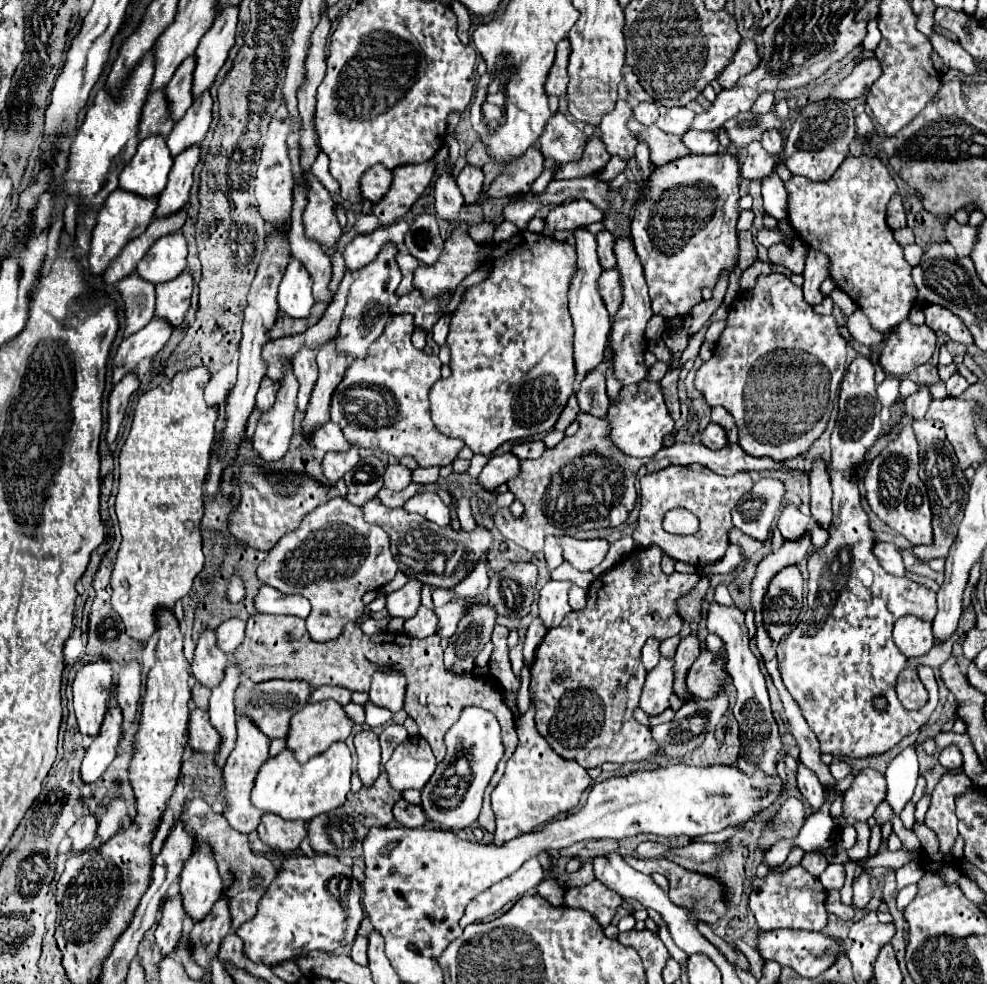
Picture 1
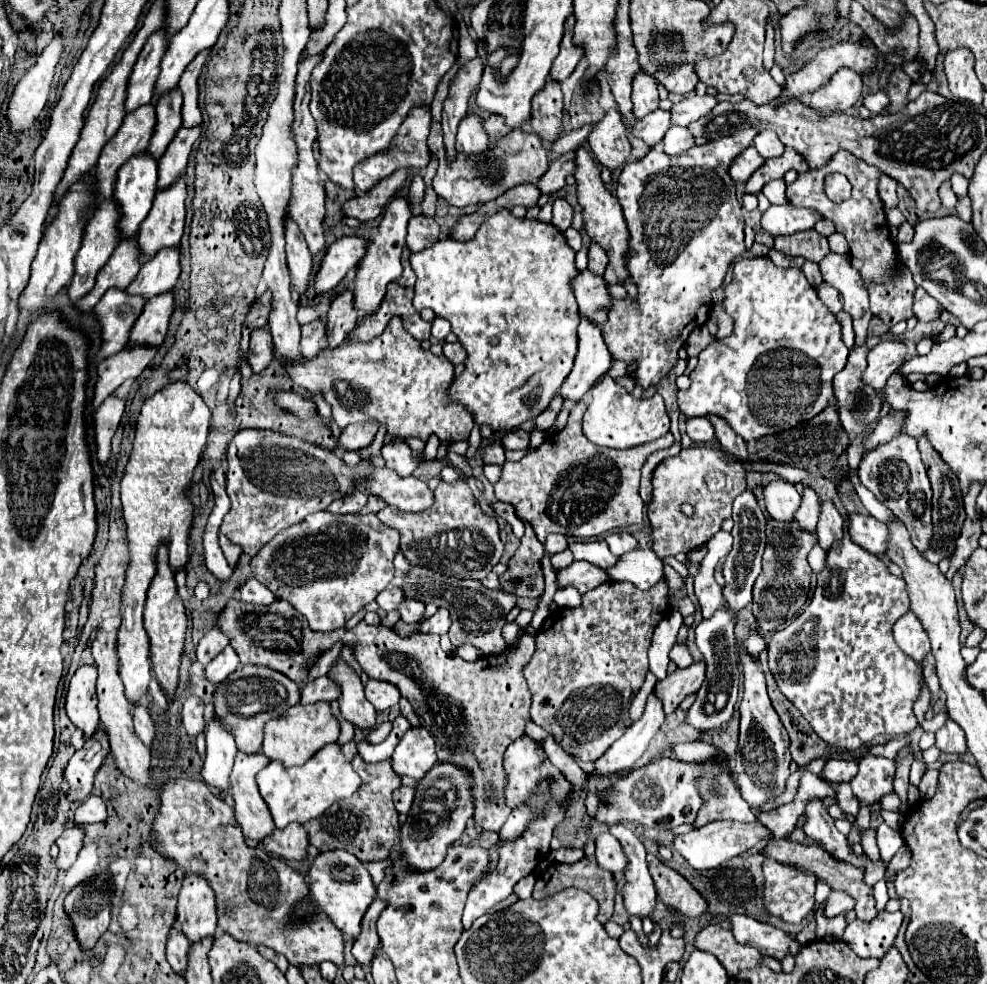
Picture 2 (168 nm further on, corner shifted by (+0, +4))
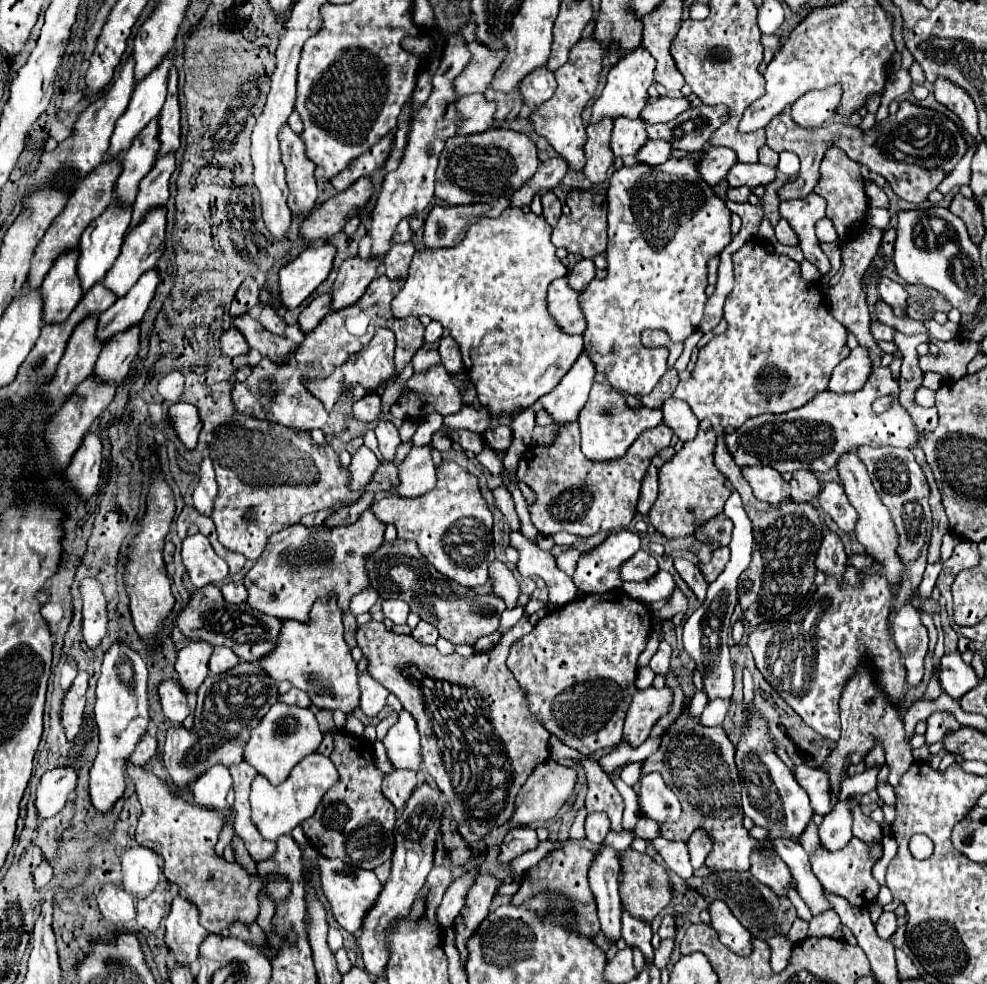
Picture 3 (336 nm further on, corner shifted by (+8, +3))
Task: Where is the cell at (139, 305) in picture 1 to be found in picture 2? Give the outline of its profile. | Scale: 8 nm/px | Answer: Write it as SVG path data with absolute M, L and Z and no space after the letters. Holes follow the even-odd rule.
M111 288L93 308L93 314L101 326L101 350L97 358L109 358L121 352L129 340L129 332L137 316L143 312L143 298L127 296L121 290Z

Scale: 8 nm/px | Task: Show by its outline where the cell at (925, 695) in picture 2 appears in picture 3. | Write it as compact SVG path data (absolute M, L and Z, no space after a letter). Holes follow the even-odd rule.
M903 605L891 619L891 633L897 649L903 655L903 663L907 667L907 687L913 689L921 683L925 667L925 655L927 655L927 629L923 627L917 609L913 605Z

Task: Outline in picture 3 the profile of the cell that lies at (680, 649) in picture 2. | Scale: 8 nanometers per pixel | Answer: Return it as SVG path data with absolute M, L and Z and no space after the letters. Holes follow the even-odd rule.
M661 641L657 653L653 655L649 667L655 671L655 673L667 673L669 671L669 661L671 661L671 647L667 641Z

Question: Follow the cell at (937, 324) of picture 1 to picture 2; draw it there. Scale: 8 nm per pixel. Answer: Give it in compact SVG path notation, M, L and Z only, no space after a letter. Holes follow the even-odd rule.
M917 288L915 294L913 294L913 298L915 298L915 302L913 302L913 314L915 314L917 320L931 322L931 320L939 318L941 306L923 288Z

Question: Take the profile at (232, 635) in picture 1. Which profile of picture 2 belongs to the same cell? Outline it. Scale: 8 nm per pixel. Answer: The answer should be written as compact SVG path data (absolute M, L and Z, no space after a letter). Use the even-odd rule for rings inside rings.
M213 626L197 644L197 650L195 650L197 662L207 666L227 644L229 644L229 638L217 626Z

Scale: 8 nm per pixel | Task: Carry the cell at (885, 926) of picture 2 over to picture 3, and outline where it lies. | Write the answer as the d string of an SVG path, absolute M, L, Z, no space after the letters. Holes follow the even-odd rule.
M883 913L883 915L879 917L879 921L875 923L875 929L877 929L877 935L879 935L881 939L889 939L889 937L895 933L895 929L897 929L895 913Z

